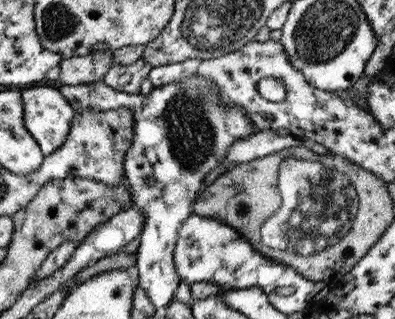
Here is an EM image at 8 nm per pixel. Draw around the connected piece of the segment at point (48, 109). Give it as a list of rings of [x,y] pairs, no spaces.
[[[31,85],[26,91],[21,91],[21,98],[24,110],[24,128],[36,140],[45,156],[54,153],[68,137],[70,123],[75,116],[74,109],[70,107],[70,103],[60,93],[60,90],[52,86]]]

